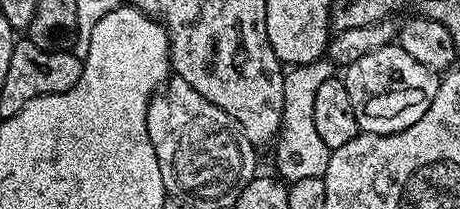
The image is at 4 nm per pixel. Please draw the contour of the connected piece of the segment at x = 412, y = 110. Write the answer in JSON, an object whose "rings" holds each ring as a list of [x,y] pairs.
{"rings":[[[389,44],[370,52],[370,56],[362,56],[362,60],[354,60],[342,74],[346,84],[346,92],[350,92],[350,104],[354,104],[354,116],[358,116],[361,131],[366,134],[393,134],[410,128],[430,108],[430,100],[438,96],[440,78],[437,71],[426,68],[426,64],[418,64],[414,56],[409,56],[398,44]]]}

